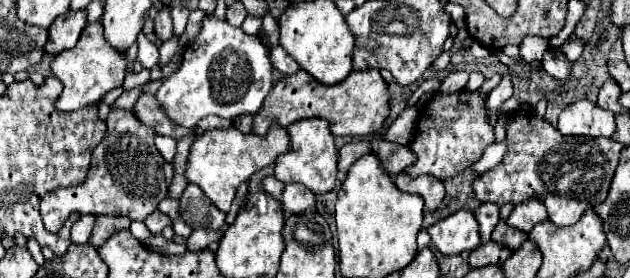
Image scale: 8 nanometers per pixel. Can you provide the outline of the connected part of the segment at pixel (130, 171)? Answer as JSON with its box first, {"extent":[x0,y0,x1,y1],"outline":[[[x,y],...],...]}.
{"extent":[40,110,168,232],"outline":[[[110,110],[106,124],[108,132],[94,150],[86,182],[74,188],[56,188],[42,198],[40,214],[50,232],[58,232],[72,212],[94,216],[112,214],[128,216],[130,220],[144,220],[166,198],[168,184],[162,170],[164,158],[154,146],[156,132],[144,126],[130,110]]]}

